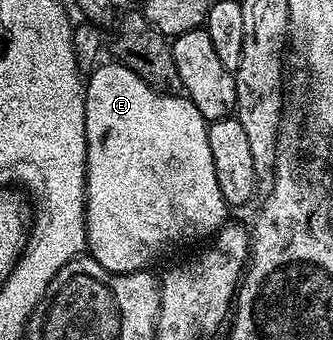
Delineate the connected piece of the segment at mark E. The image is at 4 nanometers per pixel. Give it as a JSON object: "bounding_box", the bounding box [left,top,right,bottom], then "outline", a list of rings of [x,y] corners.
{"bounding_box":[85,65,227,274],"outline":[[[98,65],[88,75],[85,83],[85,135],[87,136],[87,156],[85,157],[85,240],[88,253],[107,272],[112,274],[135,274],[150,269],[149,265],[164,252],[168,246],[177,246],[188,238],[205,238],[216,235],[227,221],[227,207],[223,200],[223,192],[219,192],[219,180],[215,180],[215,164],[211,160],[211,152],[207,144],[209,131],[205,118],[195,108],[191,99],[177,92],[152,90],[146,82],[126,66]]]}

